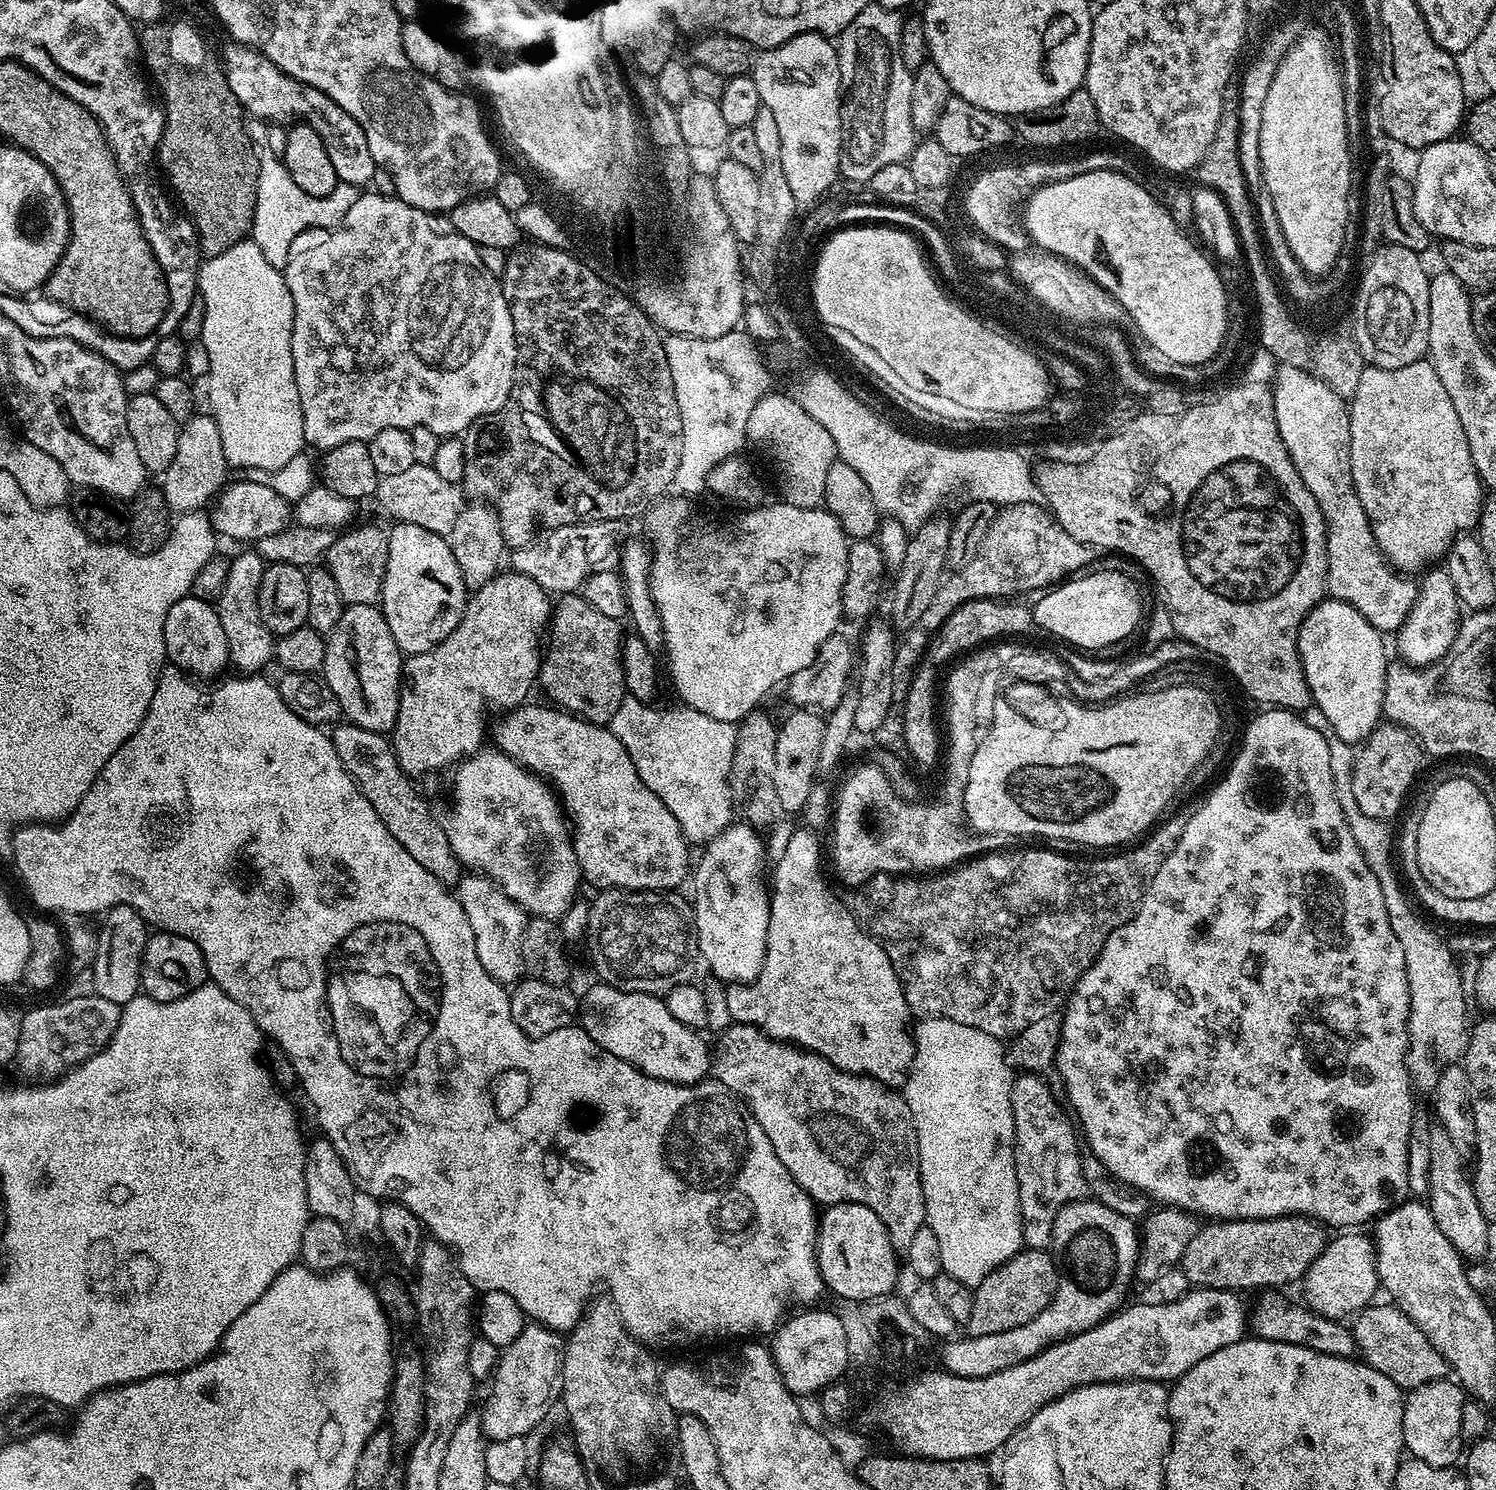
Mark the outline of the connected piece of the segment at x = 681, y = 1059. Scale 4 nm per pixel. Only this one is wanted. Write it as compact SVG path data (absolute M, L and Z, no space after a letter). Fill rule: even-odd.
M596 982L593 988L588 988L578 1000L578 1024L602 1050L614 1054L614 1058L622 1058L622 1062L630 1062L638 1071L644 1072L650 1078L665 1080L671 1084L697 1084L705 1079L710 1072L710 1048L704 1045L699 1031L687 1028L664 1005L659 996L651 996L645 992L627 992L615 988L613 984Z

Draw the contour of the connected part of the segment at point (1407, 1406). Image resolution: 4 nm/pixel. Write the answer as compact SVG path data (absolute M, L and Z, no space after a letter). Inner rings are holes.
M1455 1379L1426 1380L1405 1395L1402 1434L1407 1455L1430 1466L1451 1468L1461 1459L1462 1408L1466 1393Z

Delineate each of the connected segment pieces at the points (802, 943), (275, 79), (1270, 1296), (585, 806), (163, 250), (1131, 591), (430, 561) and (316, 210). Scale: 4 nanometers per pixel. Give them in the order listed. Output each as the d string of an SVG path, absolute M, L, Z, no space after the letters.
M804 826L797 827L787 843L786 854L782 860L774 864L776 870L776 885L773 883L770 888L770 922L768 923L768 945L766 946L766 958L762 962L762 970L758 978L754 978L750 984L733 984L726 991L726 1006L730 1006L730 1014L737 1024L749 1024L755 1028L760 1028L770 1038L782 1040L786 1044L793 1045L812 1052L815 1056L826 1058L835 1068L840 1068L843 1072L852 1072L856 1076L869 1076L871 1080L877 1080L887 1088L893 1090L903 1089L904 1083L908 1080L908 1071L912 1069L912 1059L916 1053L916 1043L912 1040L910 1024L910 1013L908 1003L904 997L904 991L900 985L898 974L888 957L888 951L884 945L865 930L860 921L848 911L847 907L838 897L832 893L832 888L828 885L828 880L824 877L824 868L820 865L820 840L812 832L807 832Z
M228 42L222 52L222 67L224 77L234 92L234 98L238 98L240 107L249 117L261 122L271 122L276 126L288 126L293 122L300 122L300 84L290 79L284 72L260 52L245 47L244 44Z
M1268 1290L1263 1293L1260 1300L1260 1309L1253 1311L1250 1316L1250 1328L1255 1335L1262 1340L1273 1340L1283 1344L1294 1346L1306 1346L1315 1352L1330 1354L1331 1356L1347 1356L1349 1358L1357 1355L1356 1343L1352 1337L1351 1327L1339 1320L1331 1320L1322 1314L1313 1312L1311 1308L1303 1303L1291 1304L1281 1293L1276 1290Z
M525 702L509 709L493 730L491 727L490 736L491 739L493 736L493 743L501 752L507 753L555 788L572 827L572 844L578 855L581 877L598 890L622 888L665 892L681 887L690 872L692 857L688 854L689 843L674 814L639 778L622 742L605 725L590 723L548 704L538 706L532 703Z
M156 180L134 182L130 185L130 191L140 225L146 234L146 242L150 246L158 266L164 272L168 287L168 309L162 318L158 332L160 336L175 336L178 332L176 327L183 322L184 315L192 308L192 303L197 303L198 277L202 257L200 255L200 239L196 237L196 227L192 225L192 221L188 219L187 215L177 211L171 199L168 201L160 193L159 186L160 184Z
M1091 572L1065 579L1039 597L1031 614L1041 633L1049 632L1076 648L1108 648L1141 627L1140 592L1135 582L1120 572Z
M399 522L393 523L387 529L388 534L388 553L386 554L386 574L382 582L382 590L380 591L380 599L378 607L383 612L386 623L390 628L391 634L394 636L394 641L397 642L398 647L404 654L415 654L417 652L428 652L434 646L438 646L443 640L452 633L458 626L458 622L464 613L464 607L468 605L468 598L470 595L469 589L464 586L464 579L462 578L462 570L458 570L458 562L454 562L454 554L450 550L447 539L438 534L434 534L430 530L426 530L423 526L414 526L413 524L401 524Z
M268 143L259 145L256 156L258 158L258 186L256 187L256 209L252 219L250 239L257 244L259 250L277 270L282 270L288 261L288 247L302 234L311 228L336 228L346 218L350 206L358 202L361 189L352 184L337 183L330 194L322 198L314 198L304 190L293 190L285 186L280 192L280 176L282 180L282 160L277 153L270 150Z

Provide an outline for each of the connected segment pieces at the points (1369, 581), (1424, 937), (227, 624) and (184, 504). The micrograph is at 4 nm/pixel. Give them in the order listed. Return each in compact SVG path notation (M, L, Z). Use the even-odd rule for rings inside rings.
M1284 364L1276 369L1276 384L1271 385L1276 429L1306 490L1314 494L1314 502L1318 502L1318 510L1324 519L1324 529L1328 531L1327 595L1354 606L1354 610L1358 610L1358 614L1380 633L1395 634L1406 622L1418 588L1380 553L1366 510L1362 510L1362 502L1354 490L1354 474L1350 470L1350 422L1345 399L1308 372Z
M1360 840L1374 878L1382 886L1382 898L1386 902L1386 914L1390 918L1390 930L1398 937L1402 954L1406 954L1406 978L1410 986L1410 1014L1408 1015L1407 1066L1411 1085L1417 1093L1432 1094L1443 1071L1464 1055L1468 1045L1470 1019L1468 1000L1464 997L1464 980L1456 965L1454 952L1432 928L1427 928L1408 905L1400 880L1392 869L1392 844L1388 840Z
M255 550L240 552L231 557L226 587L214 607L226 634L226 646L231 667L240 674L260 674L274 660L274 637L266 616L260 613L260 587L266 584L266 562Z
M194 414L189 420L183 421L178 438L178 450L174 454L174 462L162 474L162 491L169 509L176 514L187 514L207 509L216 500L226 481L229 479L230 465L226 462L226 454L222 454L222 434L218 434L218 426L211 415Z

